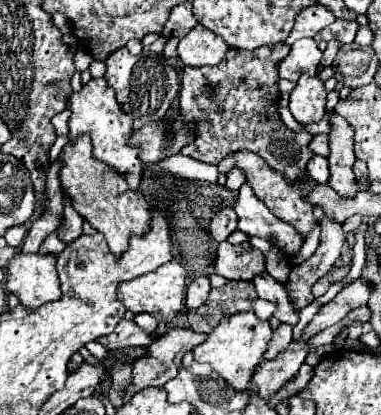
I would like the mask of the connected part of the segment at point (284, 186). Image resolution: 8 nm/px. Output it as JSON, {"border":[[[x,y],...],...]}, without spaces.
{"border":[[[241,150],[241,152],[235,152],[235,154],[229,154],[225,156],[221,162],[219,162],[219,172],[229,172],[231,166],[239,166],[243,172],[245,172],[245,178],[247,182],[253,186],[257,198],[261,202],[265,202],[265,206],[277,216],[281,218],[283,222],[291,224],[303,238],[317,226],[317,220],[313,216],[313,206],[307,202],[307,196],[311,194],[311,190],[315,186],[319,186],[319,182],[315,182],[311,176],[307,178],[297,178],[295,182],[287,182],[287,178],[277,172],[275,168],[271,168],[261,156],[257,156],[255,152],[249,152],[249,150]]]}

